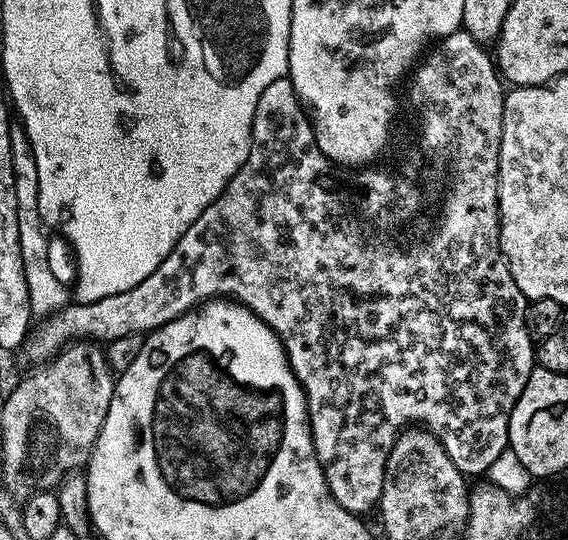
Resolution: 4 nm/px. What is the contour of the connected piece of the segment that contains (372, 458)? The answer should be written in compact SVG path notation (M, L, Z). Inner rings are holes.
M459 30L450 36L443 36L437 41L436 47L429 53L434 59L434 104L427 104L425 111L428 126L433 128L435 142L440 146L446 144L454 148L450 156L450 163L441 169L440 174L448 174L448 178L458 178L456 190L450 188L448 178L441 178L440 186L448 186L448 192L439 191L434 198L422 202L422 210L416 210L416 206L406 208L406 214L390 212L388 206L384 206L382 200L368 200L368 188L362 184L362 170L348 170L348 178L342 192L322 192L324 180L332 174L332 161L314 143L314 126L307 109L298 99L294 84L289 78L283 78L272 82L272 86L264 86L264 94L260 94L260 102L256 102L256 114L254 115L254 134L250 142L250 153L240 166L240 170L228 182L228 186L217 198L212 201L184 230L184 234L176 242L176 246L132 290L124 290L112 294L108 298L100 298L96 302L80 304L67 303L65 308L59 308L57 312L51 312L49 316L39 319L30 328L24 340L26 356L34 362L49 362L67 347L71 342L109 342L116 338L124 338L124 334L149 334L154 329L164 326L170 320L190 311L199 302L204 302L217 294L229 294L239 303L251 308L278 337L282 339L282 345L286 347L286 357L290 360L290 368L293 369L303 390L306 391L306 410L310 432L314 436L314 454L322 463L322 469L326 475L326 481L330 487L332 498L340 502L340 506L348 512L366 514L369 508L373 509L378 503L382 487L384 486L384 474L388 454L394 445L394 439L403 428L413 422L421 422L429 431L433 432L444 446L446 453L452 458L452 462L460 469L463 476L473 478L481 474L489 473L492 462L500 458L502 452L507 451L510 439L508 438L508 426L510 415L536 366L536 344L531 339L526 328L526 310L528 301L525 294L516 286L516 282L510 273L510 265L506 263L506 257L502 255L502 249L498 246L498 155L500 154L500 142L502 141L502 115L504 114L504 81L496 67L495 61L485 52L483 45L475 40L469 32ZM434 210L444 210L442 220L436 220L434 230Z

